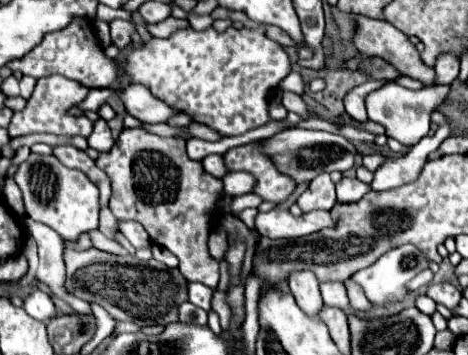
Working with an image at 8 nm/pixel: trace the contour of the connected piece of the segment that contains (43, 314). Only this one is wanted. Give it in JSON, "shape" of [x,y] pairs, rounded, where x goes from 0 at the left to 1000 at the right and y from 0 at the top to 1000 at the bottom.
{"shape":[[[73,814],[60,837],[51,837],[47,865],[64,893],[73,893],[81,904],[94,904],[94,910],[107,904],[107,893],[120,882],[120,865],[115,865],[111,842],[98,825],[81,820],[81,814]]]}

